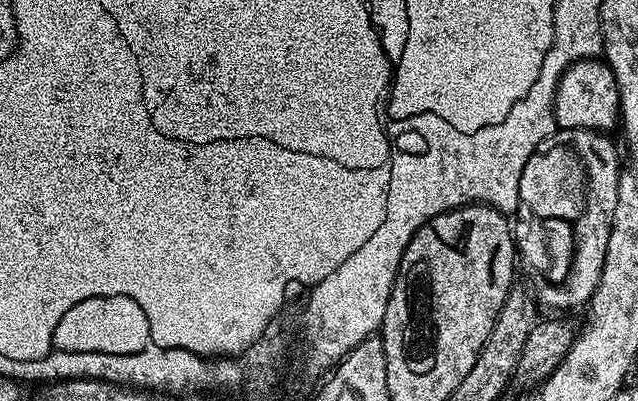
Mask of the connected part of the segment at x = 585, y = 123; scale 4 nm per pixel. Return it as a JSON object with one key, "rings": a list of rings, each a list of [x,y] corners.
{"rings":[[[582,59],[570,65],[555,87],[553,119],[561,129],[595,129],[610,131],[618,128],[621,100],[613,68],[601,59]]]}

